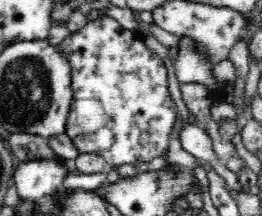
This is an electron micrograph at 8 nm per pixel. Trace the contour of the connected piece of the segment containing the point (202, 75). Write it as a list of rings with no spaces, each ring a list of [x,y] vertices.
[[[182,39],[178,43],[179,56],[175,62],[175,73],[180,83],[200,82],[206,84],[210,91],[216,92],[224,89],[224,86],[217,85],[211,78],[211,69],[214,65],[209,65],[203,55],[195,55],[193,46]]]

